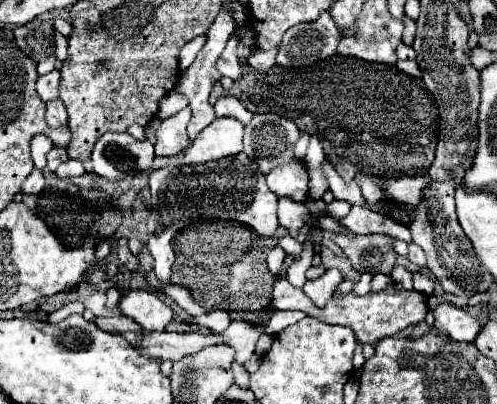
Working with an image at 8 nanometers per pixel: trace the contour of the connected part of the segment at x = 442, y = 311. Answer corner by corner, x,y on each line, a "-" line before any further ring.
439,304
433,310
433,314
435,314
435,328
453,340
473,342
481,330
481,322
475,316
451,304

